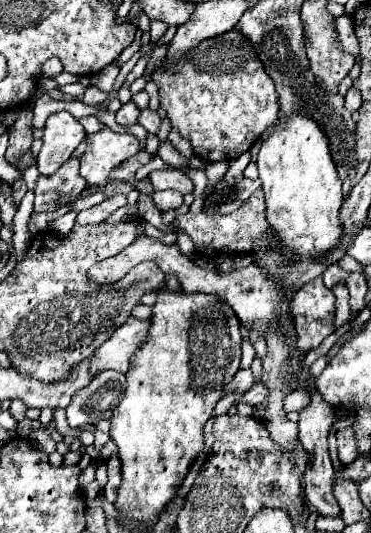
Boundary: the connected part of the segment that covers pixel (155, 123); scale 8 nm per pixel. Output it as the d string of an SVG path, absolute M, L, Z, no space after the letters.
M143 109L141 115L139 115L139 125L143 125L149 135L157 135L157 133L159 133L161 119L159 119L159 115L153 113L151 109Z

